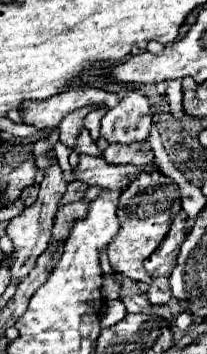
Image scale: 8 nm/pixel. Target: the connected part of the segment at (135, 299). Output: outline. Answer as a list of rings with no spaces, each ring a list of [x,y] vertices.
[[[112,272],[112,274],[106,274],[106,278],[112,278],[116,282],[120,282],[120,302],[124,302],[126,310],[128,312],[148,312],[148,314],[160,314],[162,318],[166,318],[168,322],[172,320],[172,312],[168,306],[156,306],[156,304],[150,304],[148,298],[144,296],[144,290],[148,288],[144,282],[138,282],[138,280],[130,280],[118,272]]]

